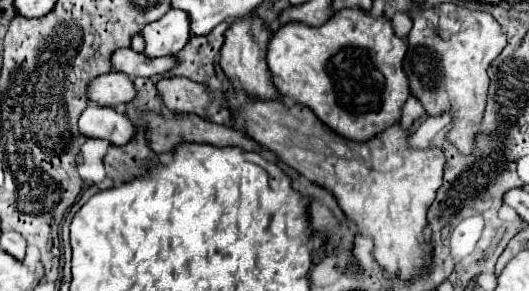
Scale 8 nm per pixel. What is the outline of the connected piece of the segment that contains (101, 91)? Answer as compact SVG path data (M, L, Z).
M111 71L107 75L93 79L87 91L89 101L97 105L109 105L109 107L119 105L119 103L129 103L135 95L137 91L135 91L133 81L119 71Z

